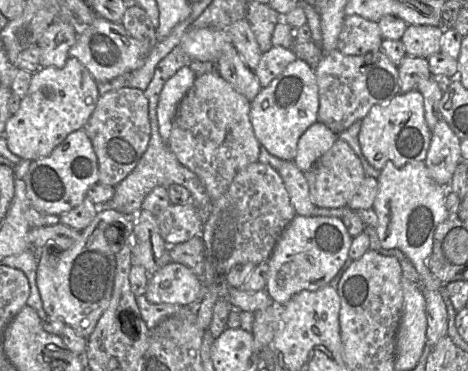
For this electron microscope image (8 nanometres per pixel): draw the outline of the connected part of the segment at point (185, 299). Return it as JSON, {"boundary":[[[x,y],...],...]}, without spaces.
{"boundary":[[[170,262],[150,274],[144,295],[153,304],[194,305],[201,299],[201,281],[187,266]]]}

